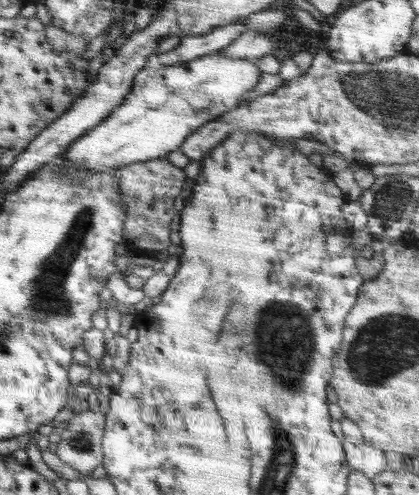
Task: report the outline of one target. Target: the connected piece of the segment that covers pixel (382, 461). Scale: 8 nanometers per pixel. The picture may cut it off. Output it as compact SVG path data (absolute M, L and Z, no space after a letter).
M346 439L342 441L345 459L354 472L362 472L369 479L380 474L386 466L385 451L374 448L366 442L351 443Z

